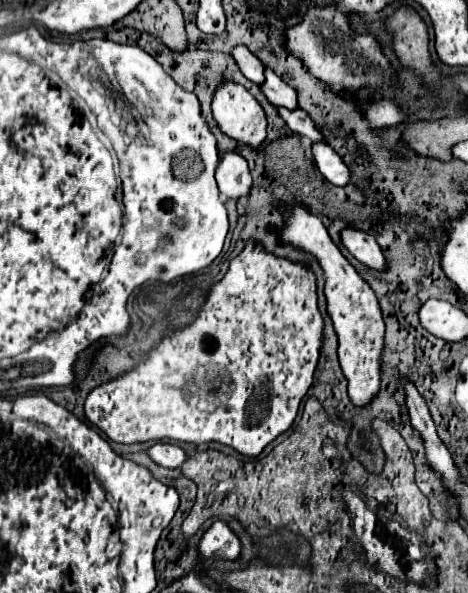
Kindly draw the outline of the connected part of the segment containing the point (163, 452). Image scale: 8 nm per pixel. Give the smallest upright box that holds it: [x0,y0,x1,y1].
[146,442,186,468]

